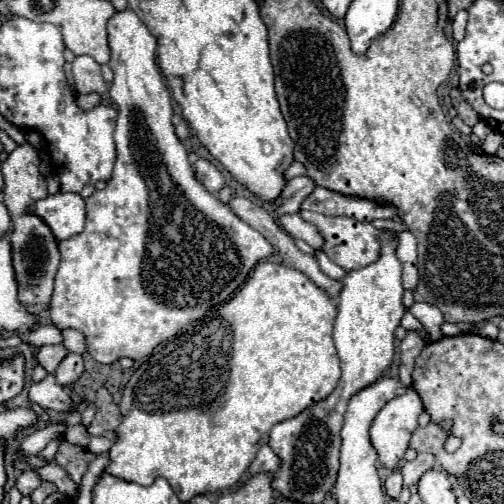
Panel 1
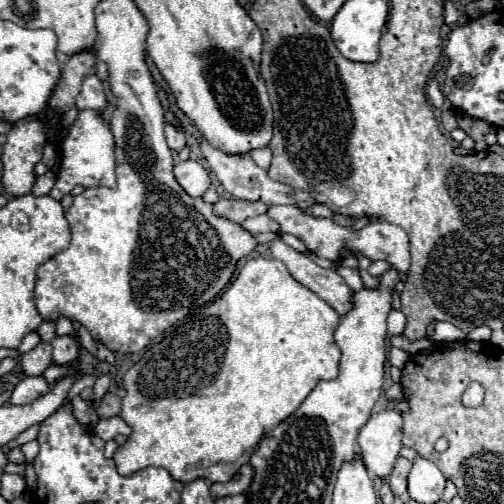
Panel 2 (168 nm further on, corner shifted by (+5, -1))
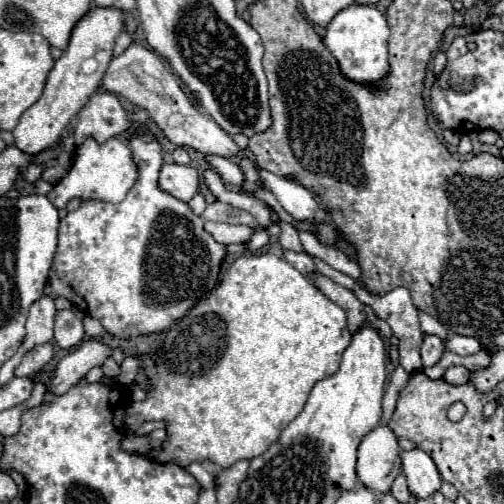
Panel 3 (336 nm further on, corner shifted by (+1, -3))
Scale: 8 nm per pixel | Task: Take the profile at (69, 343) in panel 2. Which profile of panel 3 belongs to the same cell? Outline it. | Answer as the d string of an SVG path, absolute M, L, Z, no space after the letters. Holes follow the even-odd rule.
M59 311L55 317L55 343L59 349L69 351L77 347L85 337L83 321L71 311Z

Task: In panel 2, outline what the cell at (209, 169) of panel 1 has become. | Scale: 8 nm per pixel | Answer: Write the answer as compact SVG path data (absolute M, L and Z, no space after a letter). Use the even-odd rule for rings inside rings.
M193 159L177 163L173 167L173 173L175 173L175 179L179 181L179 185L191 197L201 197L207 191L207 187L211 185L211 179L209 179L209 173L205 171L205 167Z

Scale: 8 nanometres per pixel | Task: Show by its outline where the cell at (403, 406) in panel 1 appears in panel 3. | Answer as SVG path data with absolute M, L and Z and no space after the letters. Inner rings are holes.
M379 425L361 439L357 455L357 477L365 487L379 493L387 493L399 473L399 439L389 425Z

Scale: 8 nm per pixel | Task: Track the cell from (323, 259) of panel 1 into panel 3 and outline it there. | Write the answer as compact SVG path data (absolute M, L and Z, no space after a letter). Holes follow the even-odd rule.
M261 229L261 231L257 231L251 239L249 239L249 251L257 251L257 249L261 249L261 247L265 247L269 243L269 231L267 229Z

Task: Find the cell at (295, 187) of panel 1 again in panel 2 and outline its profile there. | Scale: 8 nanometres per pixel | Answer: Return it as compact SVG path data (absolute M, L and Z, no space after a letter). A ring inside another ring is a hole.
M219 199L213 203L215 215L217 217L227 217L229 221L241 223L247 217L257 217L261 213L267 211L267 205L257 201L257 203L249 203L249 201L241 201L241 199Z

